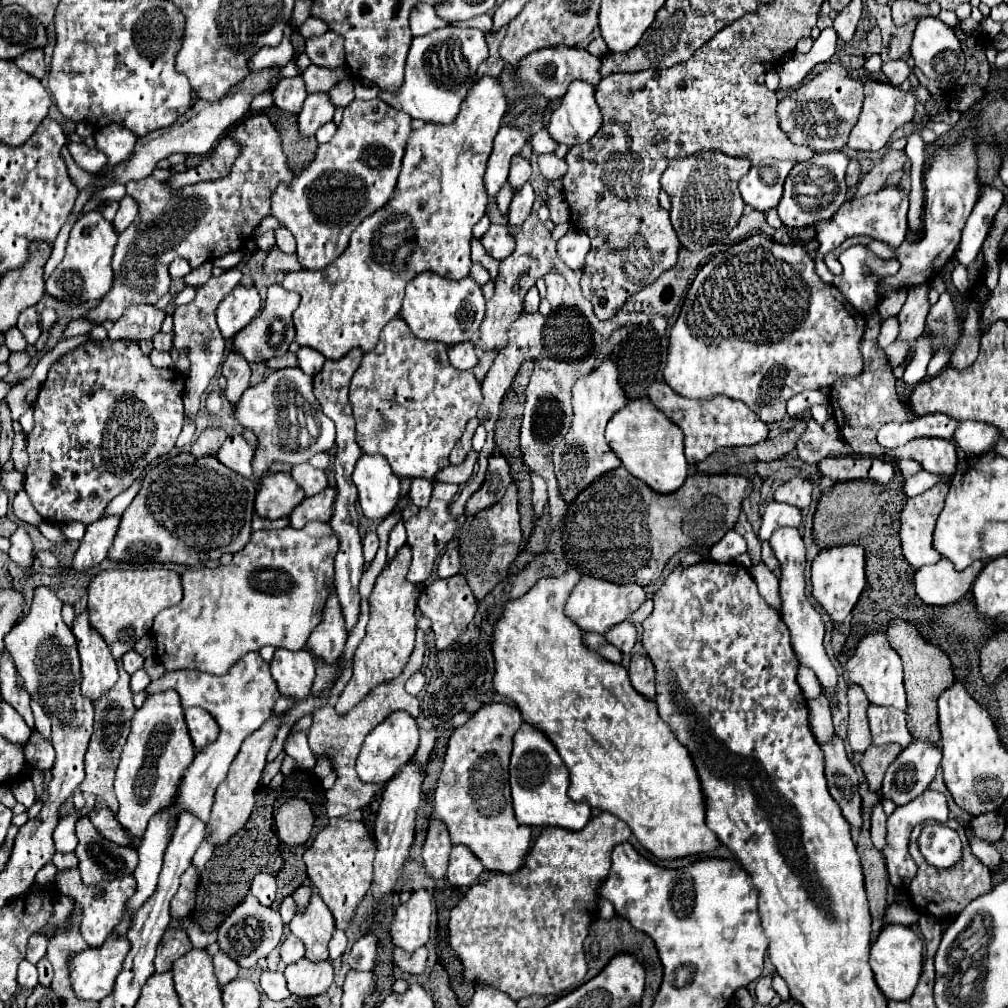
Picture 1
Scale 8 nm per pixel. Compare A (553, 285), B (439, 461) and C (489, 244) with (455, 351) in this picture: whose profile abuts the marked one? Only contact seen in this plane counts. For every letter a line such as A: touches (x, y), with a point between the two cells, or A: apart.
A: apart
B: touches (452, 364)
C: apart

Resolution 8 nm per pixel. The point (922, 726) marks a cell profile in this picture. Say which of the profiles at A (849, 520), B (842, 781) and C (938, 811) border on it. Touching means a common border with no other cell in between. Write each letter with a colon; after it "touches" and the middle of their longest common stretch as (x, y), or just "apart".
A: touches (925, 640)
B: apart
C: apart

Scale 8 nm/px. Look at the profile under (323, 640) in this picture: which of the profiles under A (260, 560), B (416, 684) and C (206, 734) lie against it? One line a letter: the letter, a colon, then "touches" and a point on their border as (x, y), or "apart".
A: touches (320, 614)
B: apart
C: apart

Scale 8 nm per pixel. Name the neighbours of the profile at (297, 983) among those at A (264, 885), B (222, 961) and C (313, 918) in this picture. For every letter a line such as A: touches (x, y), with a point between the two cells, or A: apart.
A: apart
B: apart
C: touches (315, 961)

